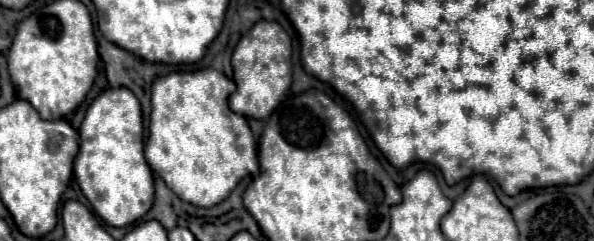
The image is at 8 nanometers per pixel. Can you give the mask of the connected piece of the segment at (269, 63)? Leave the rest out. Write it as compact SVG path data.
M260 20L254 28L236 44L232 54L234 82L236 92L230 96L230 106L236 114L254 119L266 119L274 108L284 101L292 82L292 66L290 66L292 38L278 22Z

